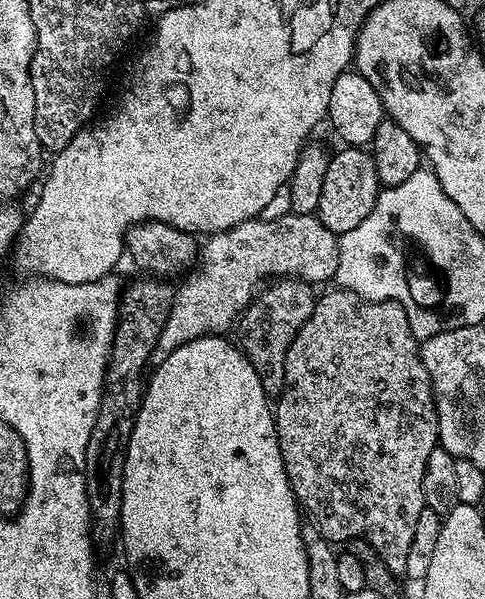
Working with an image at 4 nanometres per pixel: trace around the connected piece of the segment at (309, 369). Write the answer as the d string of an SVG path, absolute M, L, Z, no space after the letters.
M333 288L330 294L325 294L322 298L320 295L313 303L313 311L307 324L299 328L295 340L291 340L291 348L287 348L285 383L275 402L275 421L279 448L289 482L293 485L293 493L298 501L301 501L302 509L314 517L312 519L320 528L321 535L337 544L355 538L365 539L379 552L389 571L395 576L404 575L408 549L411 548L412 537L415 536L415 523L426 509L423 472L426 470L429 455L439 444L437 408L433 405L433 385L421 359L418 339L414 338L411 332L404 308L397 302L369 302L344 288Z

